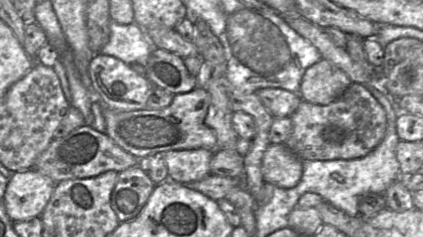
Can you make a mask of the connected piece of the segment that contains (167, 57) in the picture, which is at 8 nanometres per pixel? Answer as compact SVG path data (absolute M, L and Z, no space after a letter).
M153 47L145 66L145 76L155 86L163 88L172 94L188 93L197 87L196 77L189 73L184 65L184 58L173 52Z

